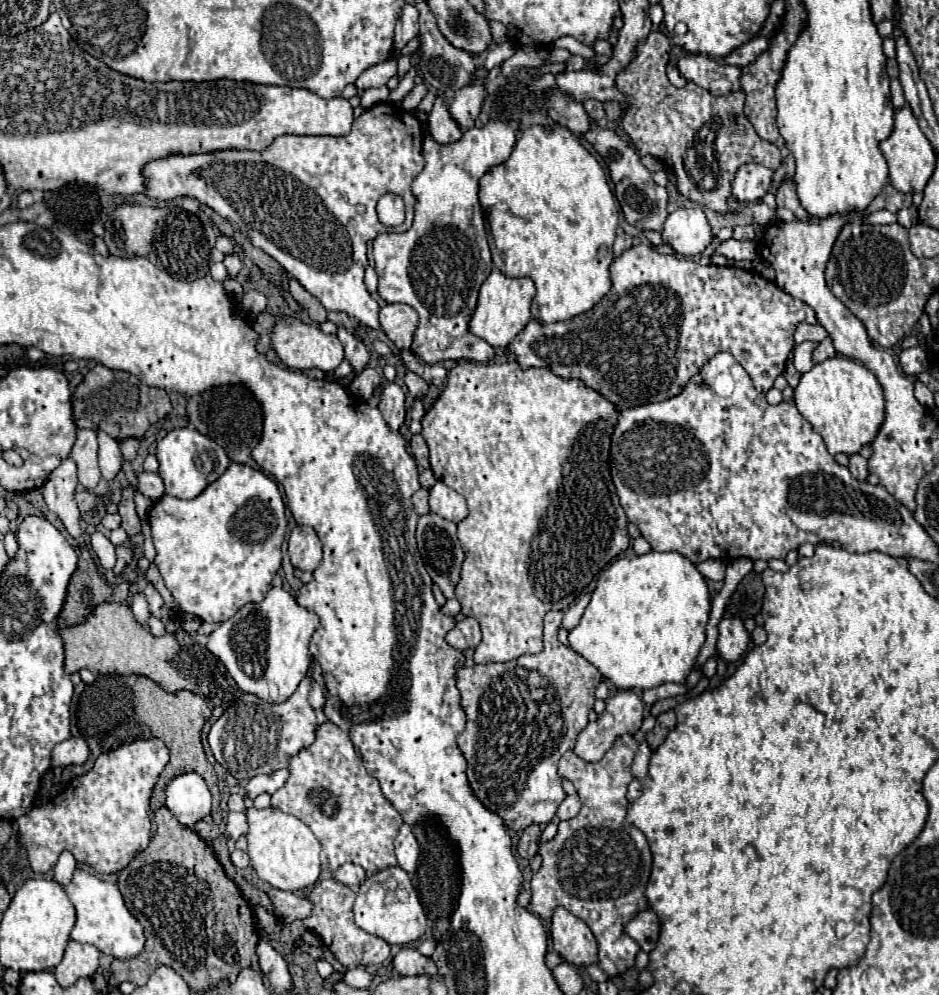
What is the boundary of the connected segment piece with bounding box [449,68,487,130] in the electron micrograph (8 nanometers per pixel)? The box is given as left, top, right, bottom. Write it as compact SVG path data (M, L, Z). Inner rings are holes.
M479 68L477 70L477 80L471 84L471 86L465 86L461 88L453 102L449 104L449 114L451 118L459 124L461 130L467 130L467 128L473 128L475 126L475 120L481 112L481 106L483 106L483 100L485 100L485 76L487 76L487 70Z

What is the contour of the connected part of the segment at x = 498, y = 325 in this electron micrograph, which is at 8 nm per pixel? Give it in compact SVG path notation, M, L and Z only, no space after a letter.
M493 268L479 290L479 300L469 322L469 330L487 344L491 344L493 348L507 348L531 320L529 306L533 296L535 296L535 286L529 278L509 278L497 268Z

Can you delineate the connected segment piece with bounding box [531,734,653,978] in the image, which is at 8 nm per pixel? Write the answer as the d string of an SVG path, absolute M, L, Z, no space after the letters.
M623 734L621 738L617 738L615 746L599 762L583 762L573 752L565 752L561 756L559 774L573 782L573 786L579 794L579 800L583 804L581 804L581 812L575 818L559 822L559 830L553 840L539 846L539 854L543 856L543 864L541 864L539 872L535 872L531 878L531 908L533 908L533 912L537 912L543 920L551 920L553 910L557 906L563 906L571 914L581 918L591 928L591 932L597 940L597 958L599 958L597 966L609 978L623 974L627 968L631 968L635 964L639 944L623 932L623 926L637 912L647 910L645 886L647 886L651 862L653 862L645 834L639 828L625 822L627 804L629 804L625 794L627 794L629 782L633 780L631 762L637 752L637 746L639 744L631 734Z

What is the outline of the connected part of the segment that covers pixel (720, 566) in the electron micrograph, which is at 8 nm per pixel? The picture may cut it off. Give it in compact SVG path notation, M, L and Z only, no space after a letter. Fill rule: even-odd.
M705 560L697 564L697 570L709 580L723 580L725 578L725 562L723 560Z

